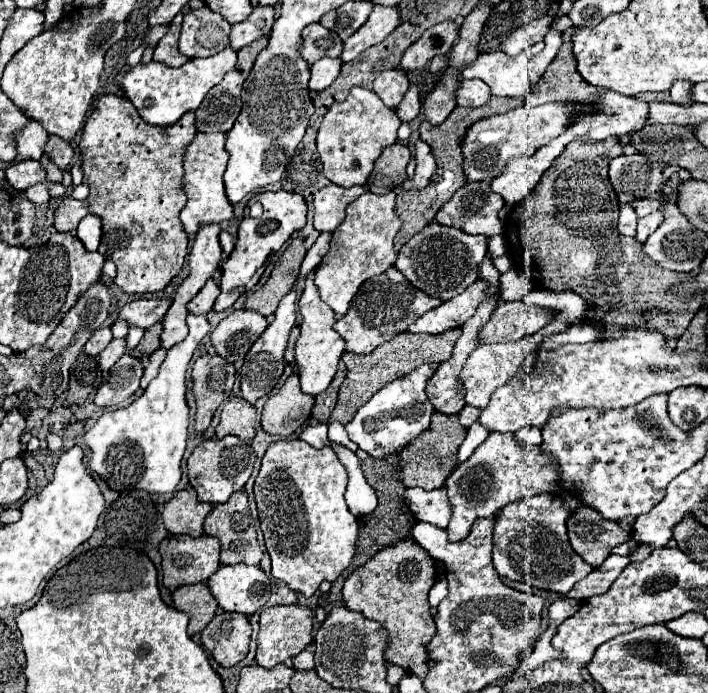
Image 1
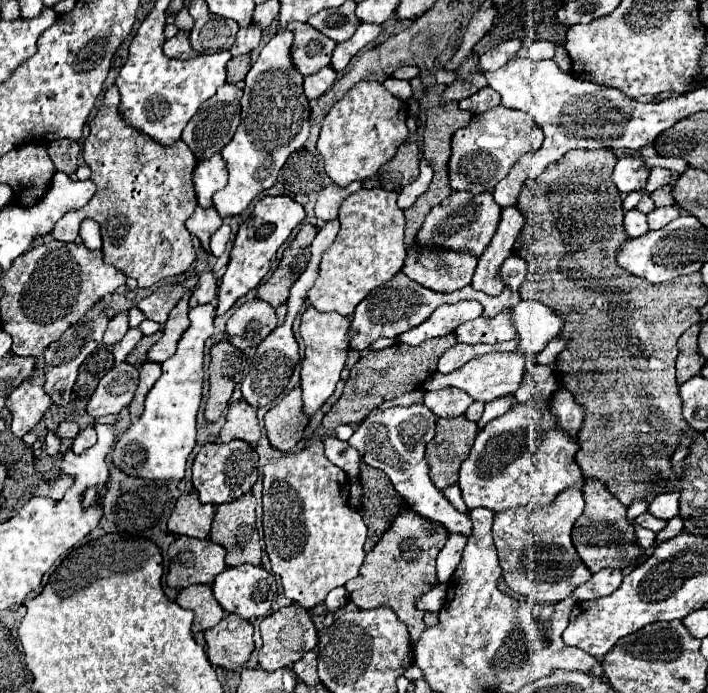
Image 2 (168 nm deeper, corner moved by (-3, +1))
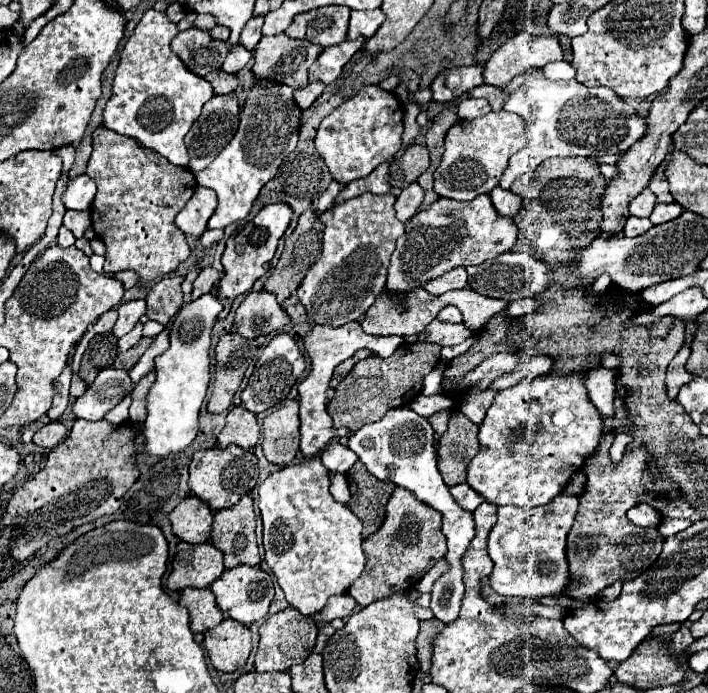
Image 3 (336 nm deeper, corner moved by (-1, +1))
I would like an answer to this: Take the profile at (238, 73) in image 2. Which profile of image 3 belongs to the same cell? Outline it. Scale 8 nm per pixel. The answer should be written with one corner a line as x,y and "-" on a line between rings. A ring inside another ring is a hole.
213,70
207,74
207,80
211,82
215,94
229,94
239,86
237,74
227,74
223,70

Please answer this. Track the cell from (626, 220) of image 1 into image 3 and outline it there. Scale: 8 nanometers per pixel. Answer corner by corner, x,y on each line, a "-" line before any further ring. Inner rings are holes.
629,216
627,218
627,224
623,228
623,236
629,236
629,238
635,238
643,232
647,232
651,228
651,220
649,218
635,218
635,216

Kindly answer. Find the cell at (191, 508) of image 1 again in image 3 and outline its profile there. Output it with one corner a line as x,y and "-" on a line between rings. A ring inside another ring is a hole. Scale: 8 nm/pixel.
195,496
183,498
173,512
169,514
173,534
189,544
201,544
209,540
213,512
207,502
201,502

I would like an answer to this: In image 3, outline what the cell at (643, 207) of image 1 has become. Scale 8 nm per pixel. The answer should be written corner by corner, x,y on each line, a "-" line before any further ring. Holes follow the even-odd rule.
645,188
631,204
629,204
629,212
631,216
637,216
637,218
647,218
651,212
653,212
653,206
655,206
655,194

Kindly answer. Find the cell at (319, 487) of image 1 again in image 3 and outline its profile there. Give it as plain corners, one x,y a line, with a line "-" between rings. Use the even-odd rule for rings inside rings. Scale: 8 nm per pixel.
319,456
305,462
283,466
269,474
259,484
259,510
263,518
263,546
265,562
273,570
277,584
285,592
287,602
297,608
303,616
319,612
329,596
343,594
361,576
365,566
365,556
361,550
361,520
347,508
341,506
329,492
329,470
321,464

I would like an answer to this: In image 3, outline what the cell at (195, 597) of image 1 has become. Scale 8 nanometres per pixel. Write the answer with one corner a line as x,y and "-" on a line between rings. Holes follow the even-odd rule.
185,588
181,592
179,600
191,614
191,630
193,632
205,632
215,628
223,614
215,604
215,596
209,588

